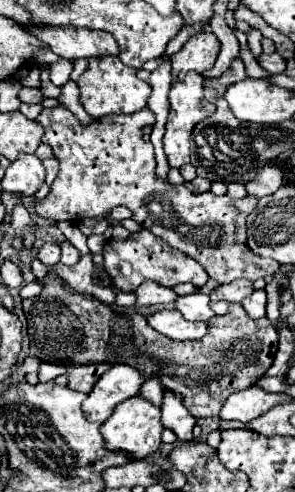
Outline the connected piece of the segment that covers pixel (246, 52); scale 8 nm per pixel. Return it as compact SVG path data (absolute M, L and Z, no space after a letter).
M239 29L233 30L233 32L240 44L240 55L244 62L247 76L257 79L266 79L269 77L270 74L258 65L251 50L248 48L247 36Z

